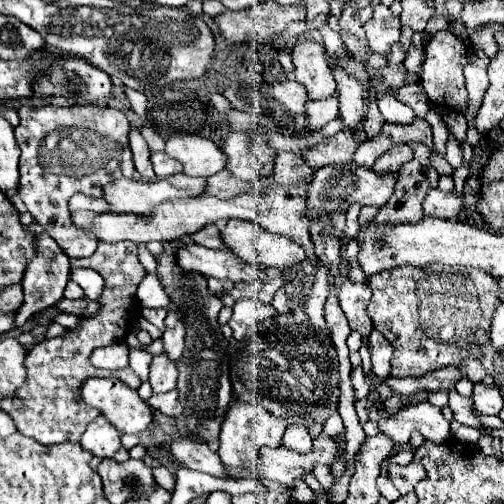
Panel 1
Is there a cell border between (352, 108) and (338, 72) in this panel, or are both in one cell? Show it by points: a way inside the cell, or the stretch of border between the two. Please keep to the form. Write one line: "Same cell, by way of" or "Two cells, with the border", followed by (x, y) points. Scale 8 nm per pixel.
Same cell, by way of (346, 90)

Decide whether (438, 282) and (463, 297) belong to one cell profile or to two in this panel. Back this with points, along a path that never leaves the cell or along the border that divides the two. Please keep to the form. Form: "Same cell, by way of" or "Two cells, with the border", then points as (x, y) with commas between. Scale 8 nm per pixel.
Same cell, by way of (448, 287)

